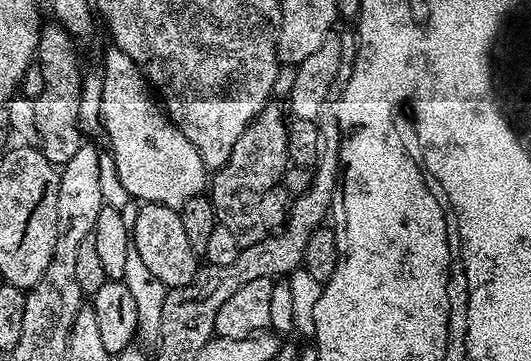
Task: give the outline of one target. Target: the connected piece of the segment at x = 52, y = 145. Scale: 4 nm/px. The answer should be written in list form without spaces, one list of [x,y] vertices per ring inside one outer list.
[[[57,22],[45,23],[40,29],[35,63],[42,70],[42,94],[35,100],[38,147],[47,160],[63,166],[78,154],[80,137],[80,107],[84,104],[84,72],[80,69],[77,41],[71,32]]]

